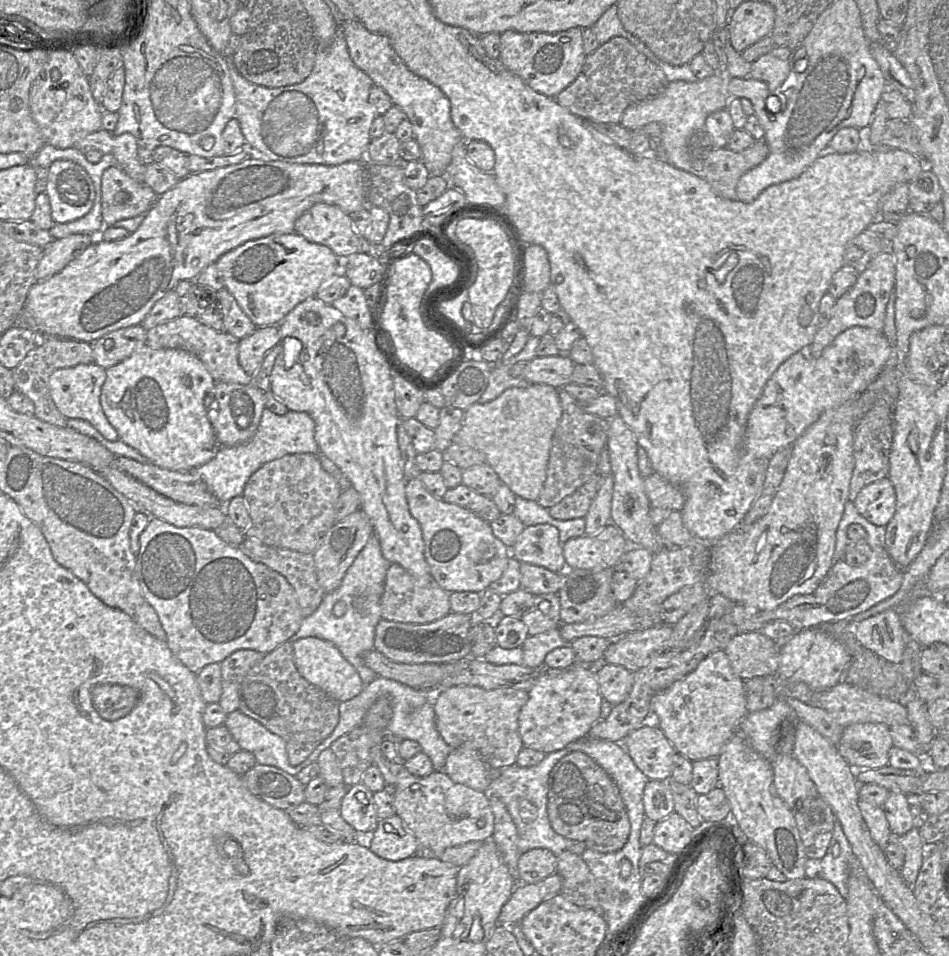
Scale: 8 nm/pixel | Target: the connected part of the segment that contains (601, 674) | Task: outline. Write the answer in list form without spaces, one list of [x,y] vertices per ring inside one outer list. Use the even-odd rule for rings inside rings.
[[[602,663],[595,673],[602,697],[613,706],[623,702],[633,685],[633,673],[627,668],[609,663]]]

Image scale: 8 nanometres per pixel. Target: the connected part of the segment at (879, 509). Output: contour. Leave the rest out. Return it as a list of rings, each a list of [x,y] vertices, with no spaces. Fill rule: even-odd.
[[[887,476],[863,487],[854,504],[869,522],[886,526],[895,514],[896,502],[896,490]]]

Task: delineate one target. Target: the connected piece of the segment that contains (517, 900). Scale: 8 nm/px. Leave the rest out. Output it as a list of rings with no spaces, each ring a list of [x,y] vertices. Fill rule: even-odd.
[[[556,872],[534,884],[518,884],[502,907],[498,925],[514,926],[546,899],[560,894],[562,879]]]

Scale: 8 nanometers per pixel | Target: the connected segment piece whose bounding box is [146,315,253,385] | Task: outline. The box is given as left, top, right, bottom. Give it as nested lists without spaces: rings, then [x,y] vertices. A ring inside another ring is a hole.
[[[181,315],[147,330],[146,344],[157,349],[183,349],[197,356],[215,382],[253,384],[253,377],[241,367],[238,359],[239,339],[226,331],[217,331],[202,324],[196,317]]]

